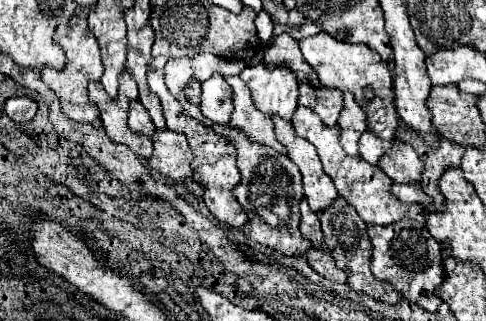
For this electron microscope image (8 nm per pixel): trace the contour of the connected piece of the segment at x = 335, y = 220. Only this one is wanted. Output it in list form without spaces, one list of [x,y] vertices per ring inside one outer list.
[[[337,198],[335,204],[329,206],[329,210],[325,210],[325,214],[319,216],[319,220],[321,220],[323,234],[325,234],[325,242],[335,260],[335,266],[339,270],[349,272],[347,282],[349,282],[351,290],[361,292],[361,294],[365,292],[367,296],[387,302],[387,304],[401,304],[403,296],[397,290],[393,290],[389,284],[383,284],[381,280],[377,280],[371,272],[371,240],[367,236],[367,224],[359,218],[359,214],[343,198]]]

